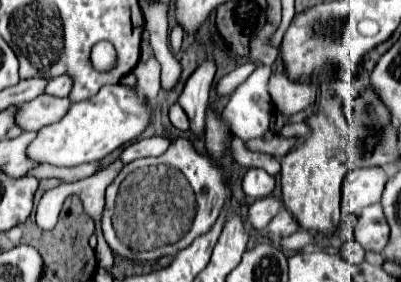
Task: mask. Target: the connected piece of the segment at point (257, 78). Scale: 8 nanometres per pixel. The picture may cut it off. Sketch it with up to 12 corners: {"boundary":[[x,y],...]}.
{"boundary":[[271,67],[257,69],[221,111],[243,141],[269,131]]}

